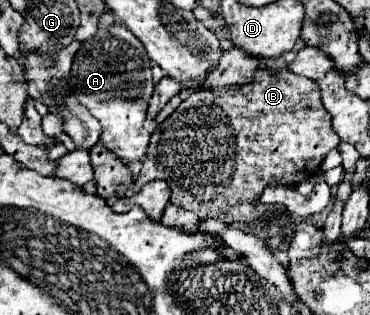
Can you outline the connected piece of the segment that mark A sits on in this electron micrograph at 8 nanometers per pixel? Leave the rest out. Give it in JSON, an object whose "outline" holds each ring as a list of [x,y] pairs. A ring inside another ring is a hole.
{"outline":[[[113,24],[107,30],[97,30],[97,34],[93,38],[89,38],[87,42],[83,42],[79,52],[75,54],[69,84],[71,84],[77,100],[101,122],[103,132],[101,132],[99,142],[107,150],[111,150],[117,158],[121,158],[123,162],[141,160],[145,156],[145,150],[149,144],[149,132],[143,128],[143,122],[145,122],[145,114],[147,114],[147,104],[149,104],[153,88],[155,88],[151,82],[151,60],[145,54],[145,48],[141,46],[141,42],[125,26],[119,26],[119,24]]]}

